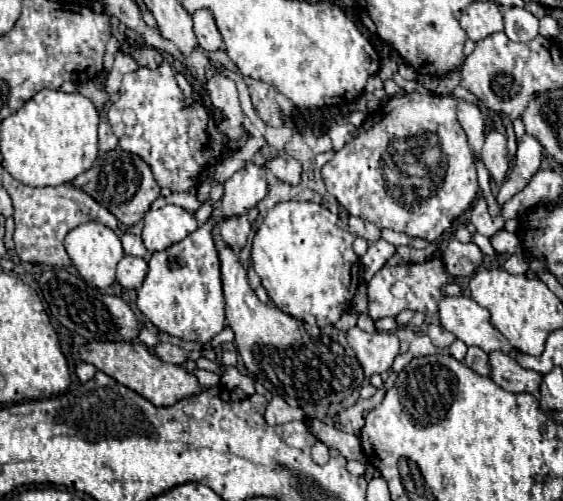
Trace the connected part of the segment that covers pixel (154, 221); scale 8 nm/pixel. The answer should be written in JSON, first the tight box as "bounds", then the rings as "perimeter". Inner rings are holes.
{"bounds":[143,204,197,252],"perimeter":[[[173,204],[149,210],[143,222],[143,242],[149,252],[165,250],[197,230],[197,220],[187,210]]]}

